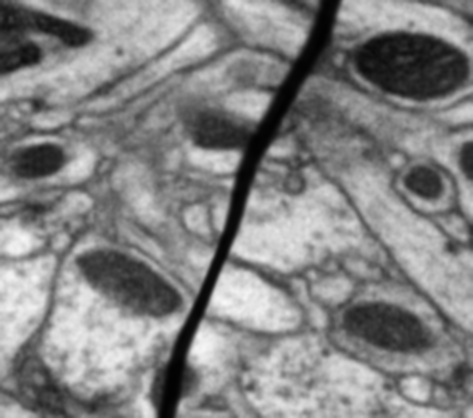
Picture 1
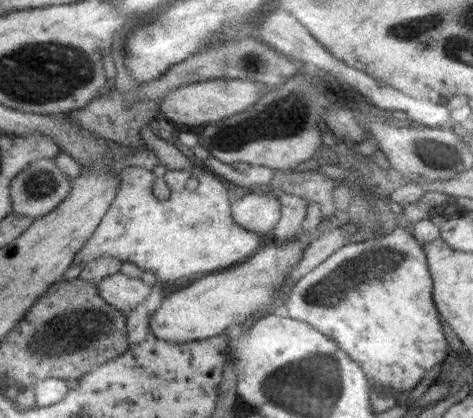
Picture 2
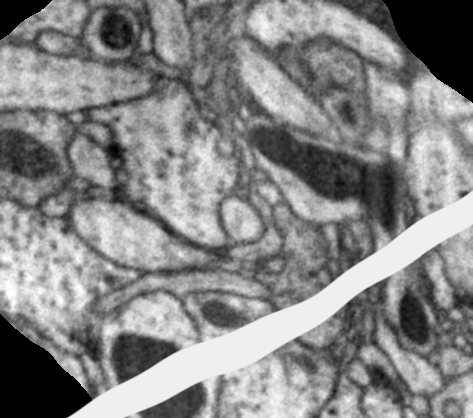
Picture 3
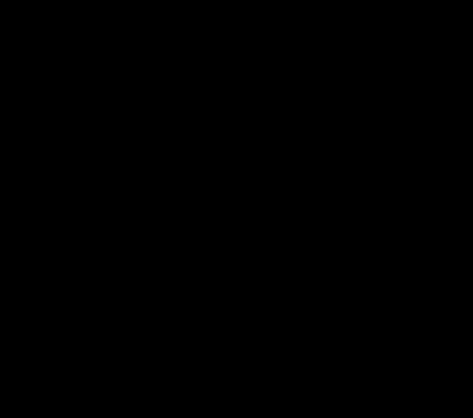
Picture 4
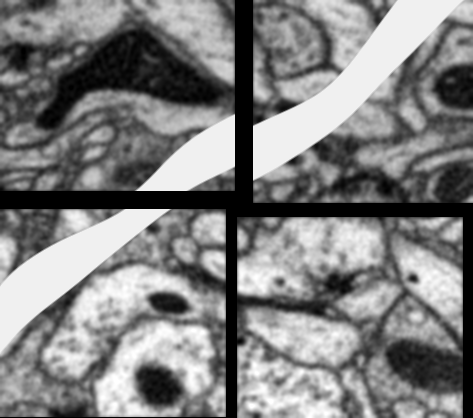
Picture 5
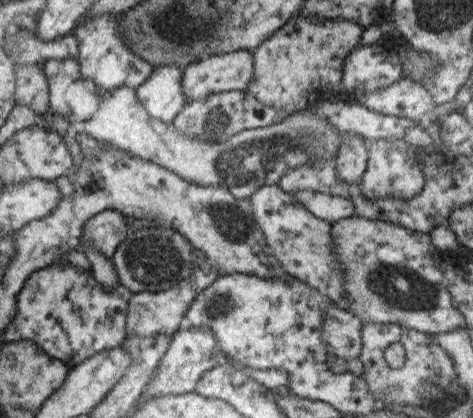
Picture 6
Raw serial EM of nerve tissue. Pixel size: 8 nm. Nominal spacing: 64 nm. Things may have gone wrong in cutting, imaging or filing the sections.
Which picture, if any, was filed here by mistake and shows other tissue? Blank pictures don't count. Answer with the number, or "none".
6

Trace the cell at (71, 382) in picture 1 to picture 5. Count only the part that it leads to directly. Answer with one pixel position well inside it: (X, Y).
(104, 304)

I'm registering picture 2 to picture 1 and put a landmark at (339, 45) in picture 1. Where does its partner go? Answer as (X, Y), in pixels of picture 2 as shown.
(111, 54)

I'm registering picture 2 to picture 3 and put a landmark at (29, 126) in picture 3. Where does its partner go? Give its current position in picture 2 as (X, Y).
(51, 309)

